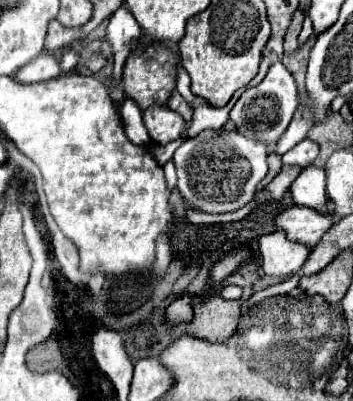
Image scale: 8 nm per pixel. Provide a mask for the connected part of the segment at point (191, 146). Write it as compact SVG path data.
M206 130L194 138L188 138L176 152L174 164L178 172L176 188L184 200L202 212L222 214L246 206L256 194L258 182L266 176L268 146L264 142L248 140L238 132Z

